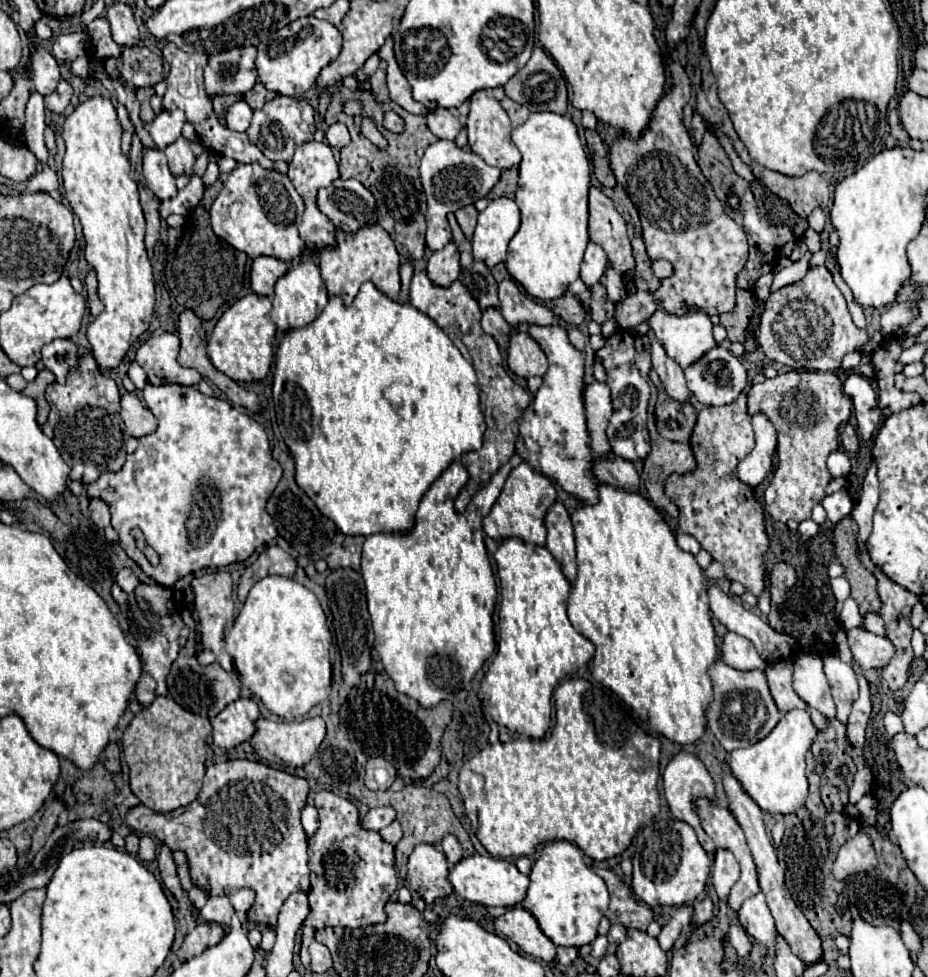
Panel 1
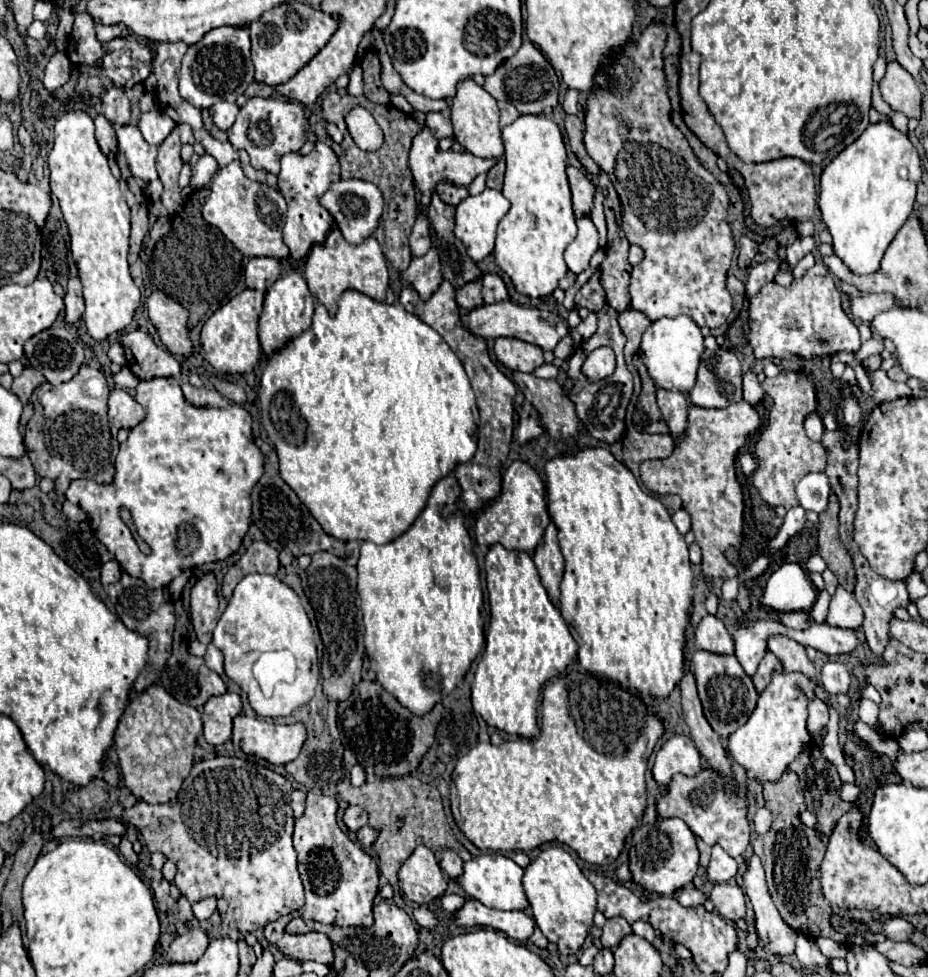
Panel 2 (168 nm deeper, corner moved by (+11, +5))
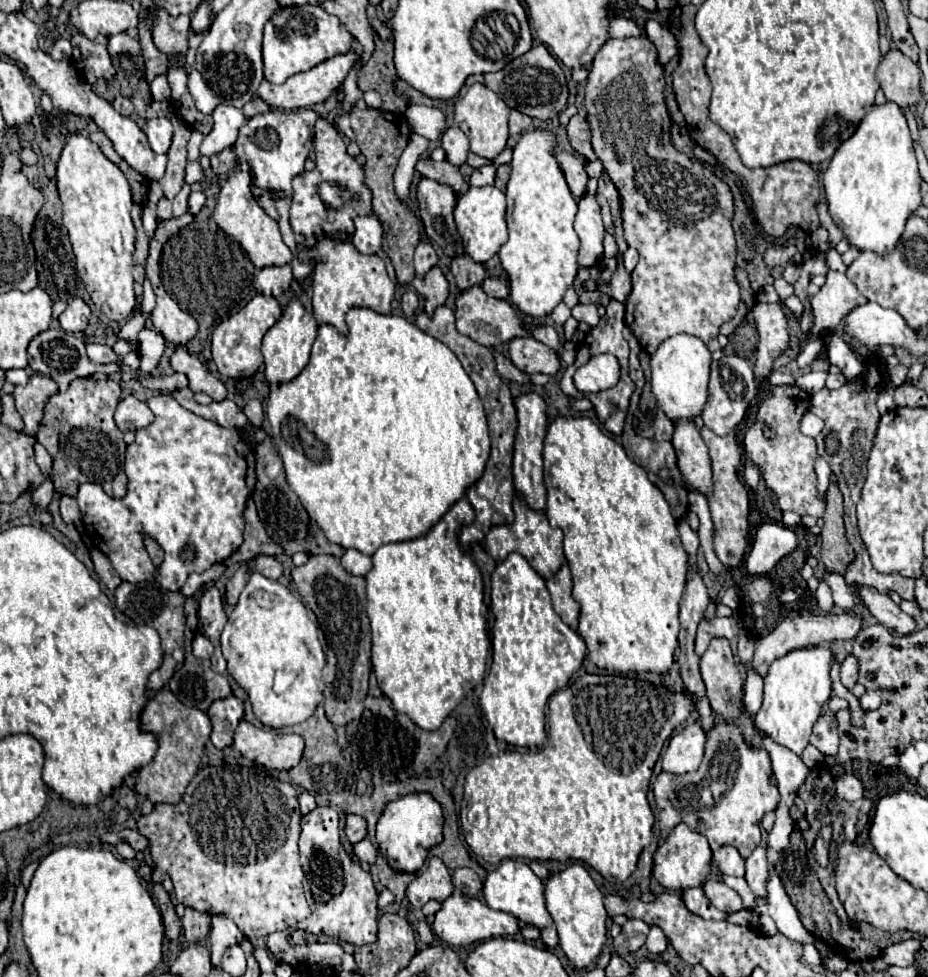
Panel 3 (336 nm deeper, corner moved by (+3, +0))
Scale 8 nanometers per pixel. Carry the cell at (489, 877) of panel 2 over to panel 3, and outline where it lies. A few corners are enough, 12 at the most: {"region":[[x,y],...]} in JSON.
{"region":[[502,860],[484,898],[558,944],[544,884],[522,860]]}

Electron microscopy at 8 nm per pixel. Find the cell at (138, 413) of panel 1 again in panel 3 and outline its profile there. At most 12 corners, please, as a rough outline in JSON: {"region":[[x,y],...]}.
{"region":[[134,396],[116,408],[122,432],[146,428],[154,414]]}

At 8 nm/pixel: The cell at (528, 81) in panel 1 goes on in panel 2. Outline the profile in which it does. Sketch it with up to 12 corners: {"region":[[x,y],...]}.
{"region":[[524,41],[484,89],[520,113],[550,117],[558,77]]}

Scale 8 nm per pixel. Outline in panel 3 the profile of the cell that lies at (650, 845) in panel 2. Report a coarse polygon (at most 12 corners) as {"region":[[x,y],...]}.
{"region":[[678,824],[654,854],[668,890],[702,886],[712,850]]}

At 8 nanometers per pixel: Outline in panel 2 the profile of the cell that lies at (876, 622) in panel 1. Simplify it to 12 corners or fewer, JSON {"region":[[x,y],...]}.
{"region":[[838,587],[826,623],[860,629],[864,611],[852,593]]}

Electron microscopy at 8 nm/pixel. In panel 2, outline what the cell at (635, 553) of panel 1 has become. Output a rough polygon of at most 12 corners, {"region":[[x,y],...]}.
{"region":[[606,449],[546,463],[580,665],[684,679],[694,599],[666,507]]}

